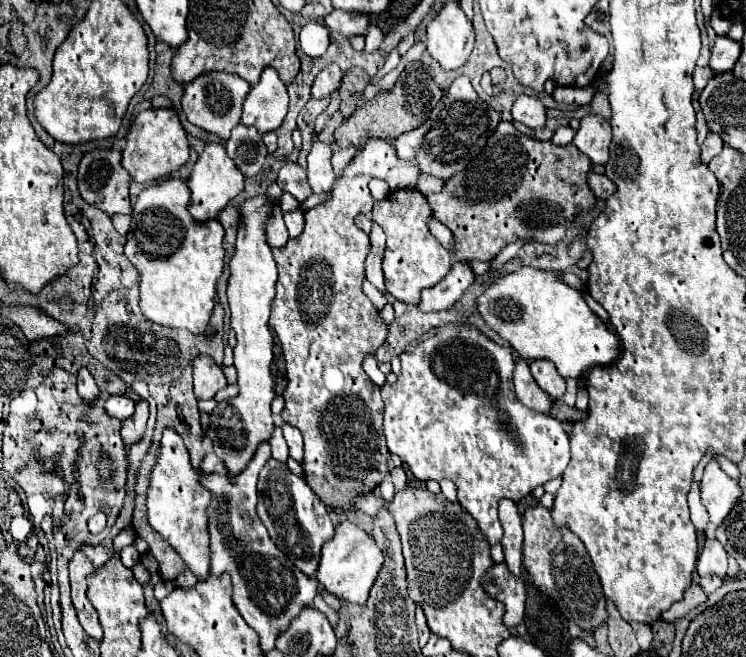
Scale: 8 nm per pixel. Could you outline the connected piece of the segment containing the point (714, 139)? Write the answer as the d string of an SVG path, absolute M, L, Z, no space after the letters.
M708 134L708 138L704 140L704 144L702 144L702 150L700 150L700 160L704 162L704 164L708 164L714 156L718 156L720 152L722 152L722 138L718 138L718 134Z

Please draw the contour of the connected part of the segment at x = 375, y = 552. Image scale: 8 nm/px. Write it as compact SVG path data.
M342 522L338 524L334 538L328 540L322 548L318 582L324 586L326 592L334 594L340 600L346 600L352 604L366 604L370 588L374 586L378 572L382 570L382 562L384 562L384 554L374 542L374 538L364 530L360 530L358 526L350 522Z

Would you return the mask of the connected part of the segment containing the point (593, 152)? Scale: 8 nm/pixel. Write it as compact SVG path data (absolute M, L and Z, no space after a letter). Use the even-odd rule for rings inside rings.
M584 116L580 120L580 128L572 140L572 144L590 158L592 164L608 162L608 146L612 142L610 122L602 116Z

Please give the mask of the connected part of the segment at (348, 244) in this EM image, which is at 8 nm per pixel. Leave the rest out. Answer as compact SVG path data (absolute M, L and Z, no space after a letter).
M370 140L366 142L366 146L362 150L356 152L356 156L350 160L350 164L344 168L342 172L342 178L338 182L334 182L334 188L332 188L332 198L322 204L322 206L316 206L312 210L308 210L304 214L306 218L306 226L304 226L304 232L298 236L298 238L292 238L286 242L286 246L282 248L272 248L272 254L274 254L274 260L278 264L278 282L276 282L276 298L272 302L272 316L270 316L270 326L272 330L278 334L280 338L280 344L282 344L282 354L284 354L284 360L286 360L286 390L284 390L284 410L282 410L282 418L296 426L302 436L304 436L304 460L302 460L302 470L304 470L304 480L306 484L314 490L314 494L320 496L320 500L326 504L328 510L352 510L354 508L354 496L360 496L360 494L370 494L382 480L384 476L388 474L388 446L386 446L386 438L384 438L384 432L382 432L382 412L384 412L384 406L382 406L382 398L380 398L380 388L366 376L366 372L362 370L362 360L366 354L374 354L384 342L386 342L386 336L388 336L388 324L382 322L382 318L378 316L378 310L372 306L372 302L368 300L368 296L362 292L362 282L366 280L366 256L370 252L370 238L368 234L364 234L356 224L354 224L354 218L358 214L370 214L370 204L372 204L372 196L370 196L370 190L368 190L368 182L372 178L380 178L380 180L386 180L390 184L390 190L398 190L398 188L414 188L416 186L416 180L418 180L418 164L416 162L406 162L406 160L400 160L396 156L396 150L390 142L386 140Z

